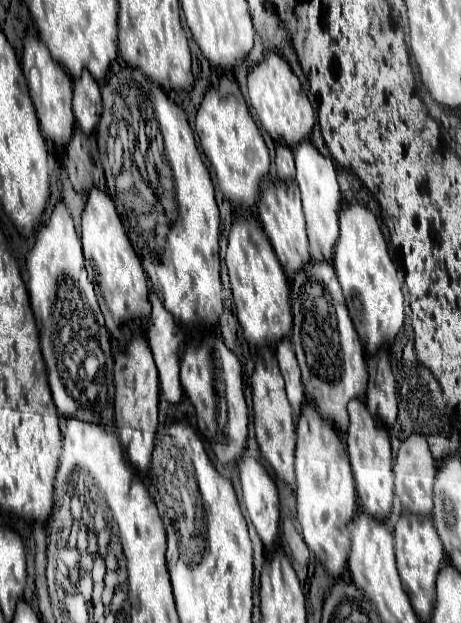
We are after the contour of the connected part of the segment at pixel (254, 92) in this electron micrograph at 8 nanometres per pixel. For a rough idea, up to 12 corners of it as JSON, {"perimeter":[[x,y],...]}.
{"perimeter":[[274,50],[248,74],[248,94],[278,144],[310,136],[314,110]]}

